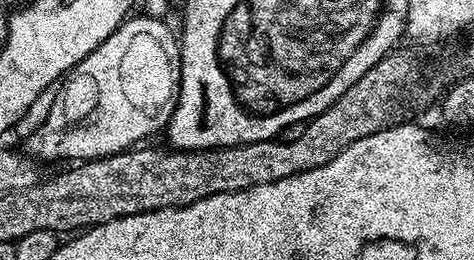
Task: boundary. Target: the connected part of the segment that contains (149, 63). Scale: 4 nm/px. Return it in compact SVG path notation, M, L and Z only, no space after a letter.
M142 17L143 19L128 18L120 25L117 30L109 36L105 42L97 49L93 49L93 53L89 53L89 57L85 57L80 63L76 63L73 70L62 80L61 86L58 88L55 100L53 101L53 109L49 113L49 117L45 117L45 121L41 125L41 129L37 129L32 135L26 136L25 148L28 156L39 159L71 159L67 161L86 161L89 159L103 159L106 155L116 155L122 151L130 151L136 145L142 144L150 135L155 135L164 130L167 122L171 120L171 115L175 111L175 106L179 102L179 82L181 81L181 61L183 58L179 56L180 40L163 24L164 20L159 17Z

